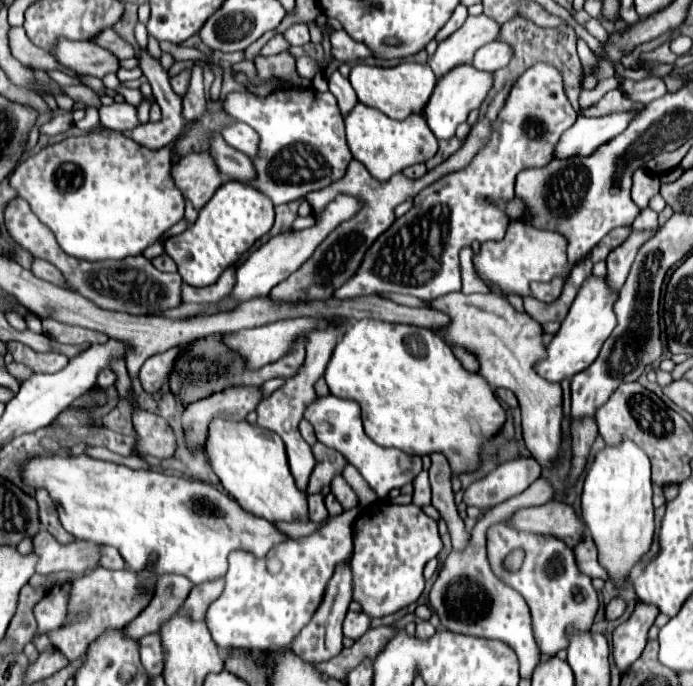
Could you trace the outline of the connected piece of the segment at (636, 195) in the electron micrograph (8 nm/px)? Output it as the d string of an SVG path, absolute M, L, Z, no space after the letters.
M639 168L635 174L633 174L633 188L631 188L631 196L633 196L633 202L639 206L639 208L645 208L647 202L659 194L659 178L651 176L649 172L645 172L643 168Z

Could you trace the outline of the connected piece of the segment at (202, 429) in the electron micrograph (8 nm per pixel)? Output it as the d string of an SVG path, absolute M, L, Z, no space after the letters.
M225 388L225 392L215 392L215 396L207 396L195 404L189 404L183 412L183 424L191 434L191 444L203 448L207 440L207 424L213 418L229 418L229 420L245 420L249 412L257 408L263 400L261 388Z

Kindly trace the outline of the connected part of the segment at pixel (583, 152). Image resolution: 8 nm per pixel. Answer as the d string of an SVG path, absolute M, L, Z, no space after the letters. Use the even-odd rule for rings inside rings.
M629 110L601 118L579 116L577 122L559 138L559 144L555 146L555 158L589 156L591 152L595 152L595 148L621 134L635 118L635 114L635 110Z

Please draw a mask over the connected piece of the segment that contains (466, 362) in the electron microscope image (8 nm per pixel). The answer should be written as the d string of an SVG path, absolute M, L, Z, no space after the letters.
M453 348L453 352L455 352L455 356L461 360L461 364L463 364L467 370L471 370L471 372L477 372L477 370L479 370L477 358L475 358L473 354L469 354L469 352L463 350L463 348Z

